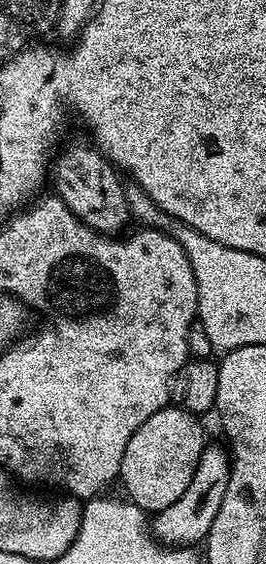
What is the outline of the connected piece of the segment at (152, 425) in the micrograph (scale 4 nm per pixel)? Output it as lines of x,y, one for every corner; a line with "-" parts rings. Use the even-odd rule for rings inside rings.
167,406
152,414
152,418
138,427
132,438
128,438
128,446
124,446
120,484
126,487
125,495
130,503
147,514
157,514
172,506
172,502
188,490
204,447
202,424
198,420
201,419
193,412

